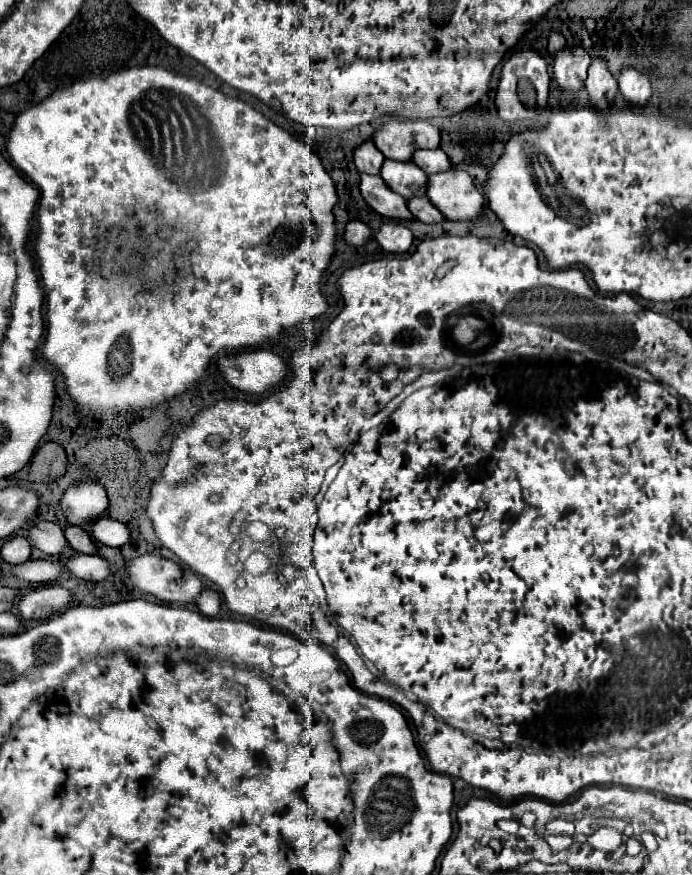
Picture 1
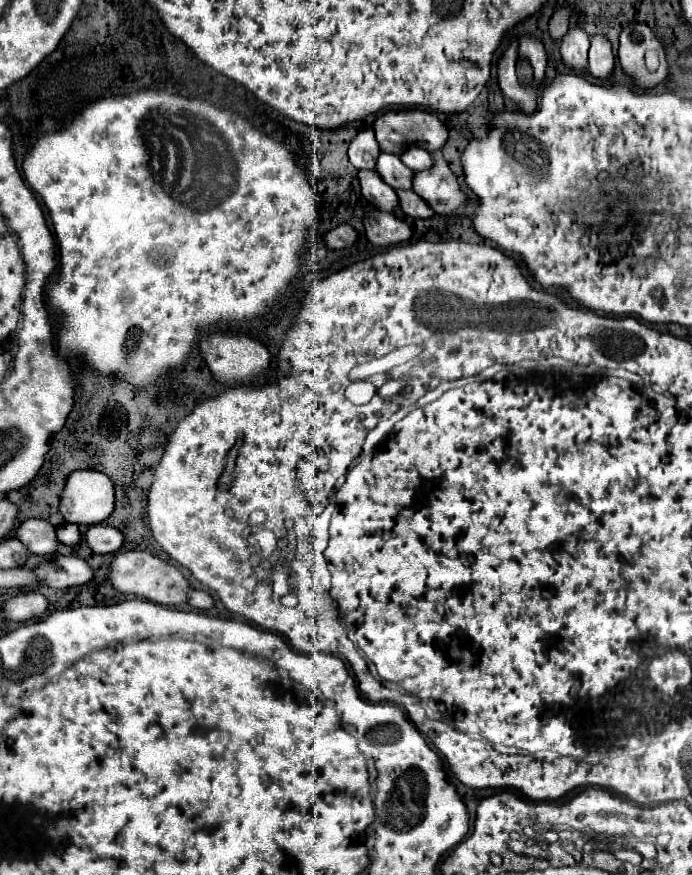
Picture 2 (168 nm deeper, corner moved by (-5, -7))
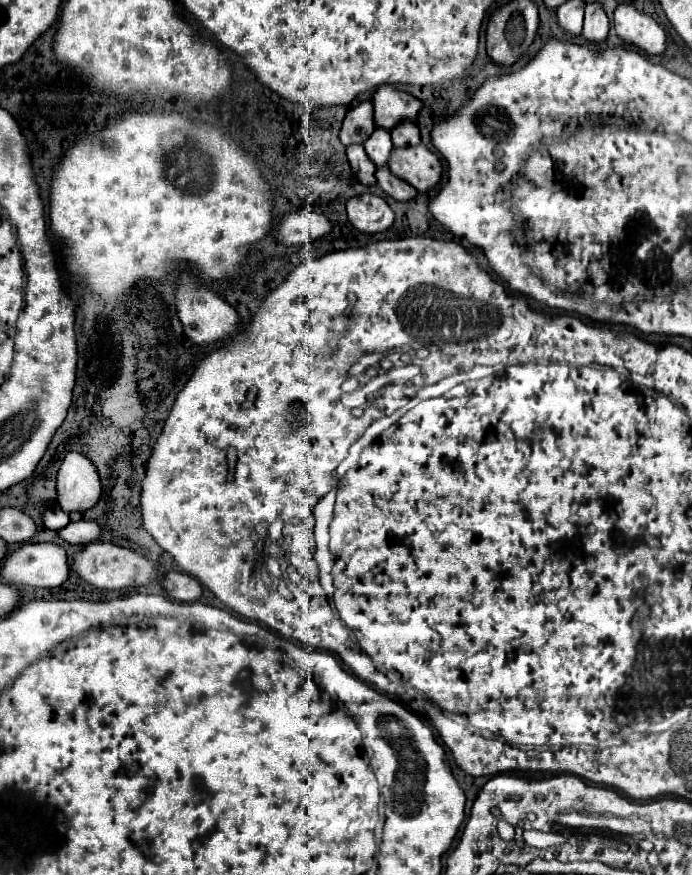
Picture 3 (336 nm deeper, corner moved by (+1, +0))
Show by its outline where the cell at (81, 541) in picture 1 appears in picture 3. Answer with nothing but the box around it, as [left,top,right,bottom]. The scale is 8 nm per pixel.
[42,505,70,531]

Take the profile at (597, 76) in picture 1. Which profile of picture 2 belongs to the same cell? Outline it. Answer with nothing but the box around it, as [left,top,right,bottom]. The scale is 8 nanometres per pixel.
[588,36,614,80]

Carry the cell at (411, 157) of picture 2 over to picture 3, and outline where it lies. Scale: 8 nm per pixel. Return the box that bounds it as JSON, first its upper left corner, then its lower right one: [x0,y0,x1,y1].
[390,123,420,147]

